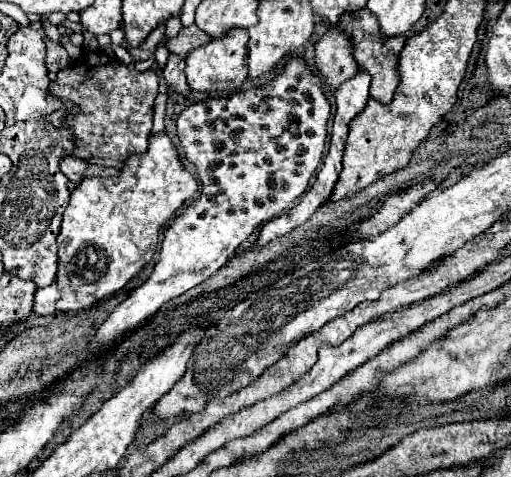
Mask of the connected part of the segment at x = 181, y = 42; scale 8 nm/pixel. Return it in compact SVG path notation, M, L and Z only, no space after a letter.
M191 25L191 27L183 27L177 37L167 39L167 49L169 49L169 53L175 53L185 59L185 55L195 51L197 47L207 45L209 41L211 39L207 35L203 35L203 31L199 31L199 27Z

